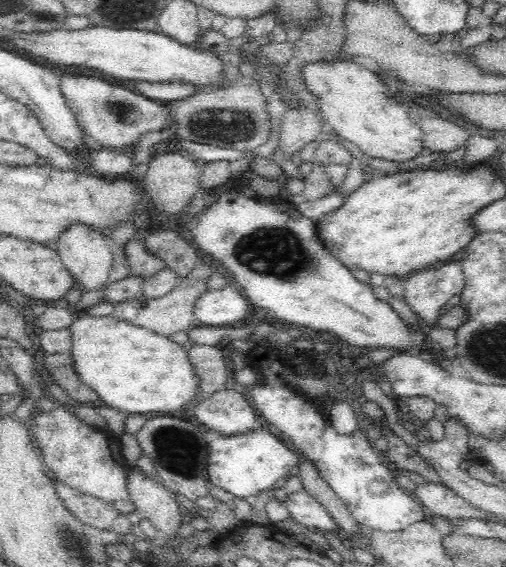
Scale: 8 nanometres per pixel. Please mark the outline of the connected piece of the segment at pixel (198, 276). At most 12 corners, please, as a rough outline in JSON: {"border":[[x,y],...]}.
{"border":[[210,260],[170,294],[115,303],[112,316],[164,337],[195,325]]}

